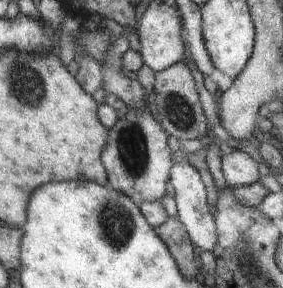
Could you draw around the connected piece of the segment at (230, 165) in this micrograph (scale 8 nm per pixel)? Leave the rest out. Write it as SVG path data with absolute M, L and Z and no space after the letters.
M235 149L221 157L221 166L226 184L232 187L251 186L259 181L257 161L244 151Z

